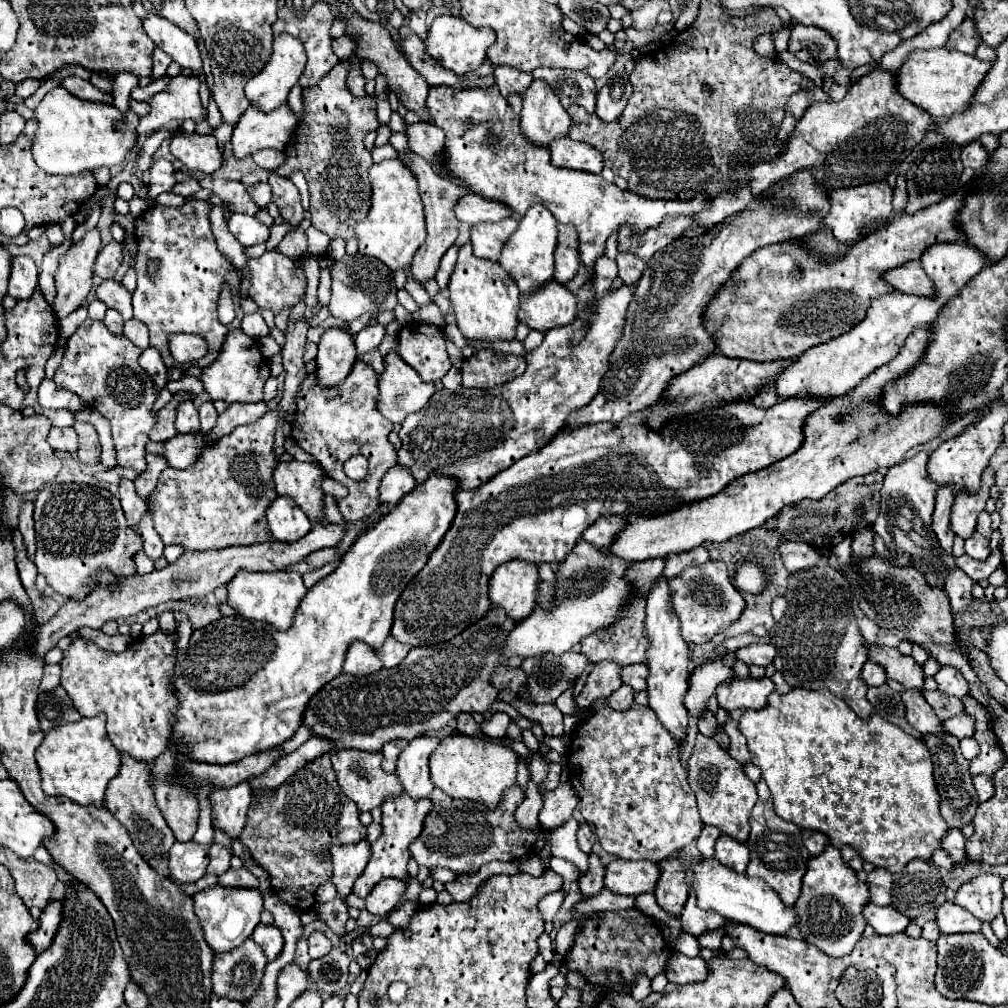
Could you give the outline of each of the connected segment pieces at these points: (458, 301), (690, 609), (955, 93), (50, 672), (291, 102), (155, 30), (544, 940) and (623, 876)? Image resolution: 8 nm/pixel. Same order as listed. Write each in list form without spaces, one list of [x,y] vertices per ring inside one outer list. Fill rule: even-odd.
[[[465,244],[459,250],[459,258],[455,270],[449,280],[449,300],[453,304],[453,312],[457,318],[457,326],[467,340],[513,340],[515,328],[519,324],[519,288],[515,282],[503,272],[499,262],[487,262],[473,256],[473,246]]]
[[[709,560],[703,566],[691,566],[683,570],[683,574],[669,580],[669,588],[673,594],[675,614],[681,622],[681,636],[685,638],[685,642],[707,642],[713,634],[737,620],[741,610],[745,608],[745,600],[741,598],[739,590],[729,582],[727,566],[721,560]]]
[[[947,48],[939,50],[915,50],[909,54],[905,64],[897,72],[899,90],[905,98],[909,98],[913,104],[921,106],[925,112],[929,112],[933,118],[937,116],[953,116],[959,112],[965,112],[967,106],[971,106],[977,88],[983,84],[987,72],[991,70],[993,62],[979,60],[971,54],[953,52]]]
[[[53,664],[53,666],[45,666],[43,668],[43,678],[41,678],[41,690],[43,692],[51,692],[53,688],[59,686],[59,664]]]
[[[298,83],[290,90],[287,103],[297,120],[301,121],[305,116],[305,111],[303,106],[302,88]]]
[[[149,14],[143,18],[145,32],[151,36],[151,40],[173,58],[181,68],[191,68],[195,74],[201,72],[201,54],[195,44],[195,40],[183,32],[179,26],[169,22],[167,18],[161,18],[157,14]]]
[[[541,934],[537,942],[539,942],[539,954],[545,958],[545,962],[551,962],[553,956],[555,956],[555,952],[553,952],[553,946],[551,946],[551,938],[549,938],[549,934]]]
[[[617,858],[605,866],[605,888],[615,894],[639,896],[643,892],[651,892],[657,878],[657,864],[647,860],[623,862]]]

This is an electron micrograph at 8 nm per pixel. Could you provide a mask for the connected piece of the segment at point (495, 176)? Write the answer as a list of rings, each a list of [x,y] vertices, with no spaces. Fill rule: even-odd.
[[[433,86],[427,96],[427,110],[431,122],[445,130],[445,148],[441,152],[443,168],[451,178],[467,182],[475,194],[501,200],[519,214],[525,214],[533,204],[543,204],[557,222],[575,224],[579,232],[579,258],[585,266],[595,264],[595,258],[605,250],[605,240],[619,230],[621,224],[645,232],[647,228],[659,226],[665,218],[693,216],[705,208],[703,196],[697,196],[687,204],[679,200],[647,200],[605,182],[597,174],[551,166],[547,150],[527,146],[527,140],[521,136],[521,106],[517,94],[511,96],[509,102],[499,94],[497,86],[487,90]]]

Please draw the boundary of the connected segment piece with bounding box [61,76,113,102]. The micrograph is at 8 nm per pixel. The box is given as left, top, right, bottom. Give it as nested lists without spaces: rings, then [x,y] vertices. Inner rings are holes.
[[[69,76],[69,78],[65,78],[65,80],[61,82],[61,86],[63,86],[67,92],[71,92],[73,96],[81,98],[81,100],[89,100],[89,102],[111,102],[111,100],[113,100],[111,94],[97,90],[91,82],[87,82],[87,80],[79,78],[79,76]]]

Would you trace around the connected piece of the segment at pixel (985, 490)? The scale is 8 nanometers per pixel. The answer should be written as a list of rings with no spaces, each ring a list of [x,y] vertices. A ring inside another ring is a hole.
[[[985,468],[983,472],[983,486],[971,494],[965,488],[957,490],[953,512],[951,512],[951,530],[961,536],[963,540],[971,538],[975,532],[975,522],[979,512],[985,510],[985,502],[989,500],[989,490],[995,484],[995,470]]]

